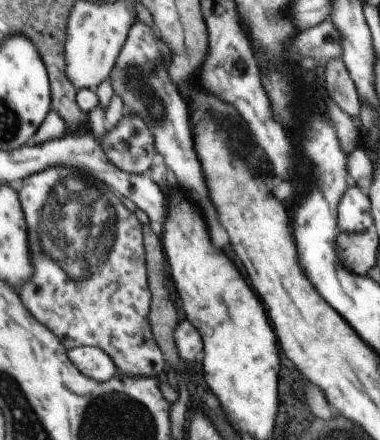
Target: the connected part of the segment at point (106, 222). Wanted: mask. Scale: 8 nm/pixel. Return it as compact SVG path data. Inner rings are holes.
M63 165L47 167L34 175L26 177L26 179L18 183L16 190L22 211L24 212L25 222L27 223L28 247L33 265L32 275L18 289L19 296L28 308L28 311L42 325L45 325L67 350L80 346L96 346L110 356L110 359L112 359L118 371L122 374L162 378L166 371L164 367L168 367L168 363L164 359L162 350L155 342L149 320L151 291L147 276L143 225L136 218L136 214L122 204L122 196L116 193L112 187L100 181L100 179L92 179L92 177L84 175L82 171L77 171L76 168L69 168Z

